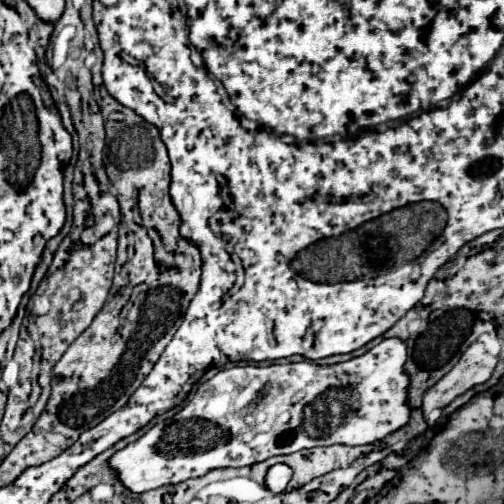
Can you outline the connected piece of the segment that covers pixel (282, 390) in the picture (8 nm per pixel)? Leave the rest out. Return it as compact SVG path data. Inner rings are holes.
M393 337L393 339L383 339L379 345L375 345L373 349L369 349L365 355L361 357L353 357L345 363L337 363L337 365L319 366L313 361L299 361L299 363L287 363L287 365L267 365L267 367L257 367L257 365L245 365L245 367L233 367L233 369L225 369L219 371L215 377L211 377L209 381L205 381L197 393L193 395L193 399L179 411L175 413L175 417L171 421L163 421L163 423L155 423L143 437L139 437L135 443L129 443L125 449L117 451L109 461L109 469L117 473L117 479L125 485L125 489L129 489L131 493L143 493L149 489L157 489L163 485L175 485L181 483L185 479L191 477L201 477L213 469L221 469L221 467L243 467L243 465L253 465L257 461L265 461L273 455L285 455L285 453L293 453L299 449L307 449L307 447L317 447L317 445L369 445L375 441L385 439L387 435L399 431L401 427L405 427L411 419L411 407L407 405L407 391L409 391L409 375L405 373L405 359L407 359L407 347L401 339ZM265 397L275 399L275 405L261 405L259 401L263 401Z

